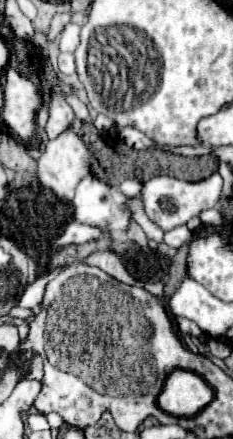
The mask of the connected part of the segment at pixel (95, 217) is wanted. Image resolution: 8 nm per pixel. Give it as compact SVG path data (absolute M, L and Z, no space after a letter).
M87 175L75 191L73 221L99 227L107 235L127 231L131 223L129 197L119 187L101 183L97 177Z

